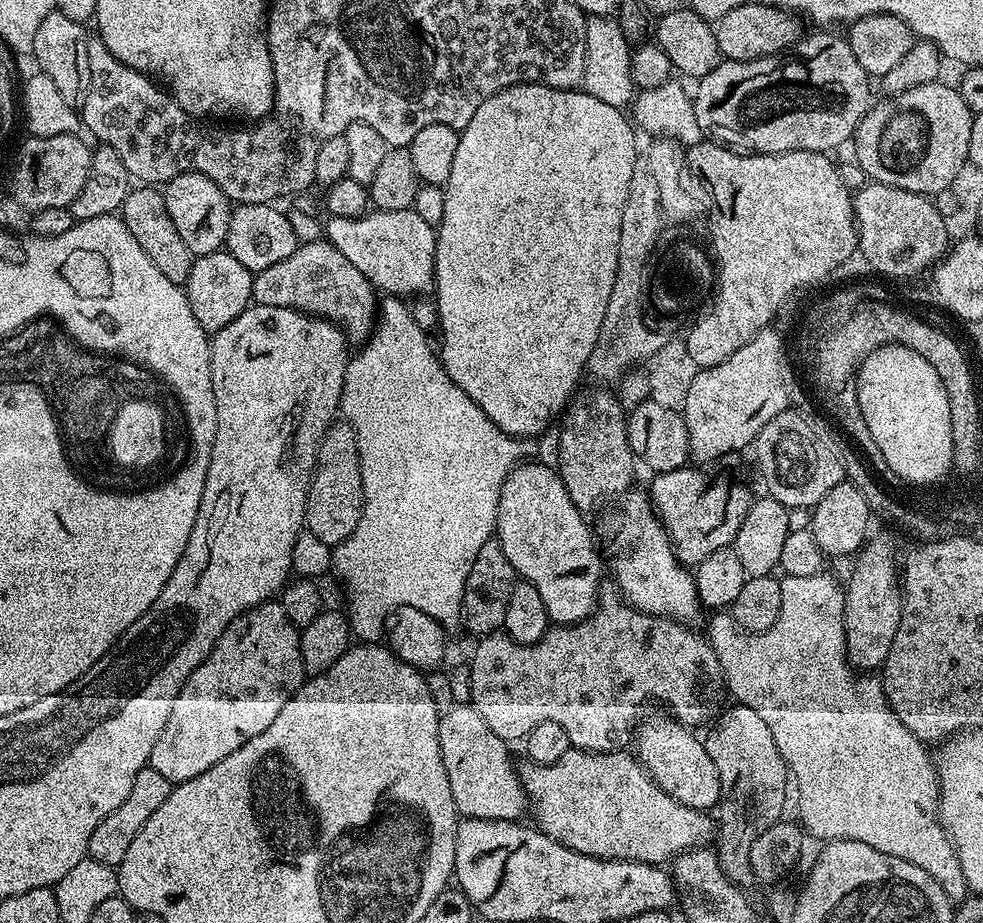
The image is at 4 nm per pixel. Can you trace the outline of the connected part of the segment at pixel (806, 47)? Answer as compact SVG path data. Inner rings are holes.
M816 30L813 36L805 35L797 40L791 48L781 52L779 56L763 56L757 60L721 59L720 63L714 66L714 70L710 70L710 74L699 77L697 84L700 85L697 86L696 92L694 90L693 110L703 135L709 141L757 156L781 156L783 152L822 152L828 154L833 151L831 148L840 148L847 140L849 143L856 135L856 127L860 125L862 118L868 113L870 101L873 99L871 96L872 88L874 92L874 84L868 72L862 70L862 66L858 66L858 58L854 58L854 50L850 50L847 39L843 35L835 36L832 32L835 31Z

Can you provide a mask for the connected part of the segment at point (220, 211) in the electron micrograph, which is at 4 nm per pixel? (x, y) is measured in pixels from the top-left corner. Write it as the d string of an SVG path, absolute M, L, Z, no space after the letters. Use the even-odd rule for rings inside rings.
M179 172L173 180L163 185L162 191L170 219L174 221L182 242L190 246L193 257L219 252L225 247L233 205L209 176L201 172Z

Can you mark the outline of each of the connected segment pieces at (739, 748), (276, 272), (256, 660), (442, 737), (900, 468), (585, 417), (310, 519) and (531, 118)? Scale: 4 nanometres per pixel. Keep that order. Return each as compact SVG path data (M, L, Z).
M733 703L725 707L707 732L708 736L703 737L704 749L706 754L710 754L714 766L718 766L720 779L720 820L718 816L718 839L715 841L714 851L728 879L744 882L744 879L752 876L750 846L754 846L755 840L785 815L784 803L787 800L789 803L790 800L790 773L782 754L778 754L778 746L774 746L774 737L770 735L766 722L762 722L760 715L755 710L750 710L750 706Z
M324 238L301 243L290 258L282 258L282 262L274 262L274 266L266 266L266 270L255 273L252 298L257 304L286 306L309 316L323 316L337 324L349 341L367 341L375 329L378 315L377 289L354 262L346 259L342 250Z
M265 600L249 612L243 612L234 618L218 638L214 650L190 674L190 678L182 686L178 698L174 698L174 710L170 710L170 718L158 738L154 742L154 750L148 763L158 770L162 778L166 778L174 786L182 782L190 782L190 778L198 778L198 774L206 774L210 766L218 766L222 758L234 754L250 738L258 738L274 718L278 718L282 706L290 702L290 698L304 683L306 673L302 666L300 653L300 632L286 618L286 610L275 600Z
M457 702L450 710L440 713L438 722L438 750L442 750L442 766L446 766L446 778L450 778L450 794L454 798L454 806L461 817L469 820L515 820L530 808L528 795L520 781L517 765L508 761L509 745L474 710L471 703Z
M883 344L881 348L875 348L856 369L856 404L862 406L862 418L866 418L866 426L870 426L870 438L879 441L880 448L884 450L884 454L888 457L888 463L892 464L897 472L912 477L912 480L932 480L933 477L940 476L941 472L953 470L954 421L952 418L952 399L948 396L946 381L940 377L938 370L934 370L934 366L930 366L930 362L926 362L926 358L922 358L922 354L918 354L901 344Z
M600 391L604 392L592 392L581 400L571 401L563 417L560 449L554 461L570 494L570 502L585 514L591 514L595 508L603 509L608 506L603 504L610 503L615 496L623 497L633 487L632 475L638 469L638 461L628 441L626 410L611 391Z
M333 422L329 424L320 443L316 473L312 476L312 485L308 491L304 523L314 538L322 538L322 542L335 546L354 534L354 526L358 526L363 509L364 487L356 435L348 423Z
M512 84L498 94L486 98L474 118L459 129L460 141L454 154L454 170L443 185L446 210L438 226L436 238L436 278L434 303L436 323L440 332L438 359L450 378L508 436L537 438L552 424L552 419L569 407L572 391L585 375L588 359L598 342L602 318L606 318L606 302L614 290L614 274L618 270L618 238L622 230L622 210L630 194L630 178L634 175L634 162L638 151L637 129L621 109L606 106L589 92L570 88L551 88L545 84Z

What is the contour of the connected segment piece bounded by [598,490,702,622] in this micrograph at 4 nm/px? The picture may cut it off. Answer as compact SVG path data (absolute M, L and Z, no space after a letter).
M632 490L623 497L621 506L617 512L605 511L600 520L600 532L598 528L598 544L606 557L606 568L612 571L616 584L620 587L619 595L627 603L631 604L639 612L645 612L651 616L664 616L668 620L679 620L681 622L696 622L702 613L700 595L696 589L696 581L693 573L685 565L681 564L672 549L672 543L668 537L668 531L660 523L659 516L652 506L647 491L636 492Z

